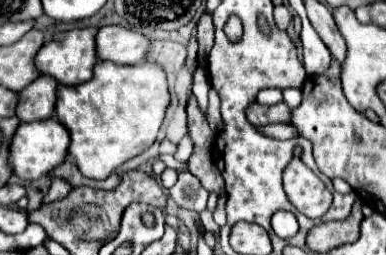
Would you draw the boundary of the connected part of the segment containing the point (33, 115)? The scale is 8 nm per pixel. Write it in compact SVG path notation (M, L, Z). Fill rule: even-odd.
M41 75L35 81L31 81L25 89L19 91L19 103L17 103L17 117L25 123L29 121L45 121L53 117L55 109L55 79Z

